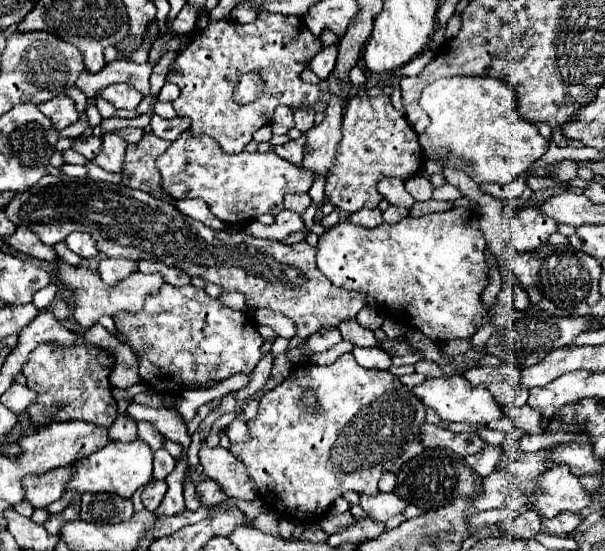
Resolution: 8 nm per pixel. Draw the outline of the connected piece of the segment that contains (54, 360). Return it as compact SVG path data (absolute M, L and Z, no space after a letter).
M38 344L26 364L22 366L22 374L26 376L26 384L32 392L36 392L36 400L26 408L26 416L30 424L40 430L48 428L54 422L64 420L86 420L96 426L110 428L116 420L116 402L112 398L112 386L108 382L110 372L114 370L116 358L94 344L76 344L76 346L56 346L56 344Z

